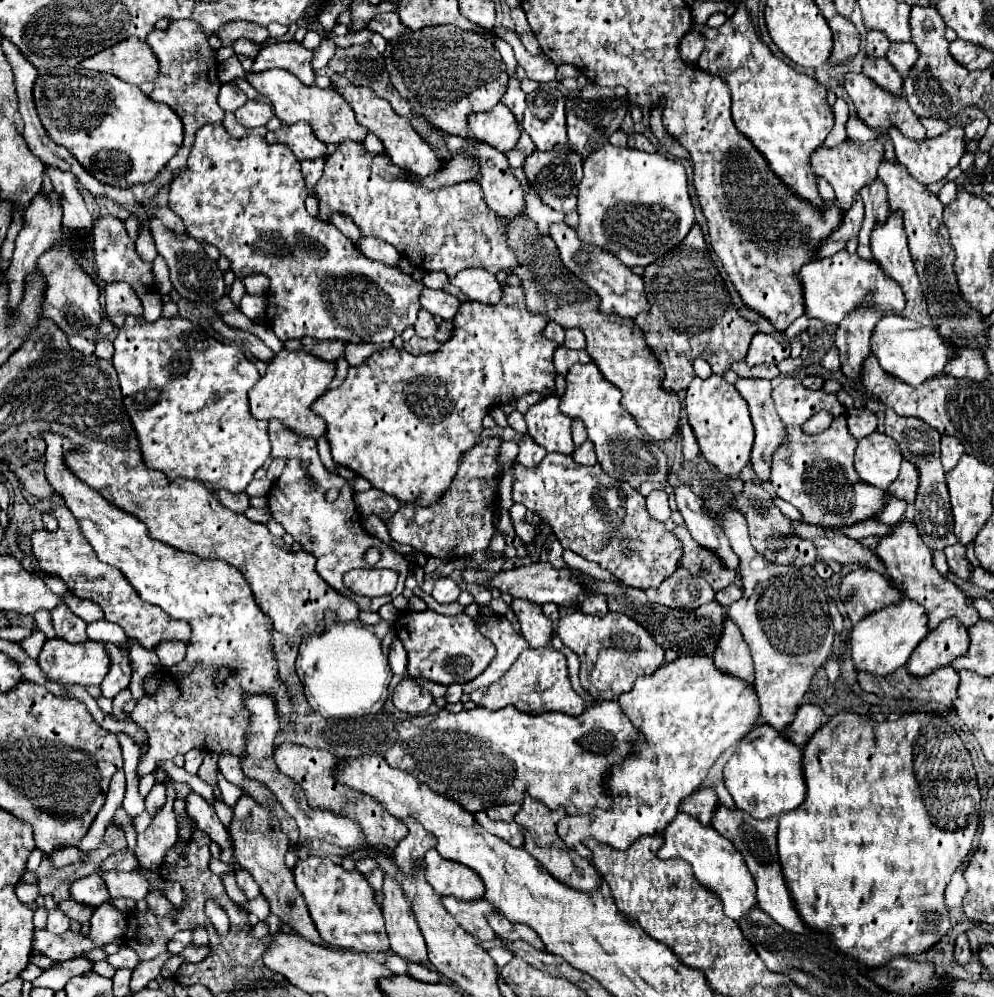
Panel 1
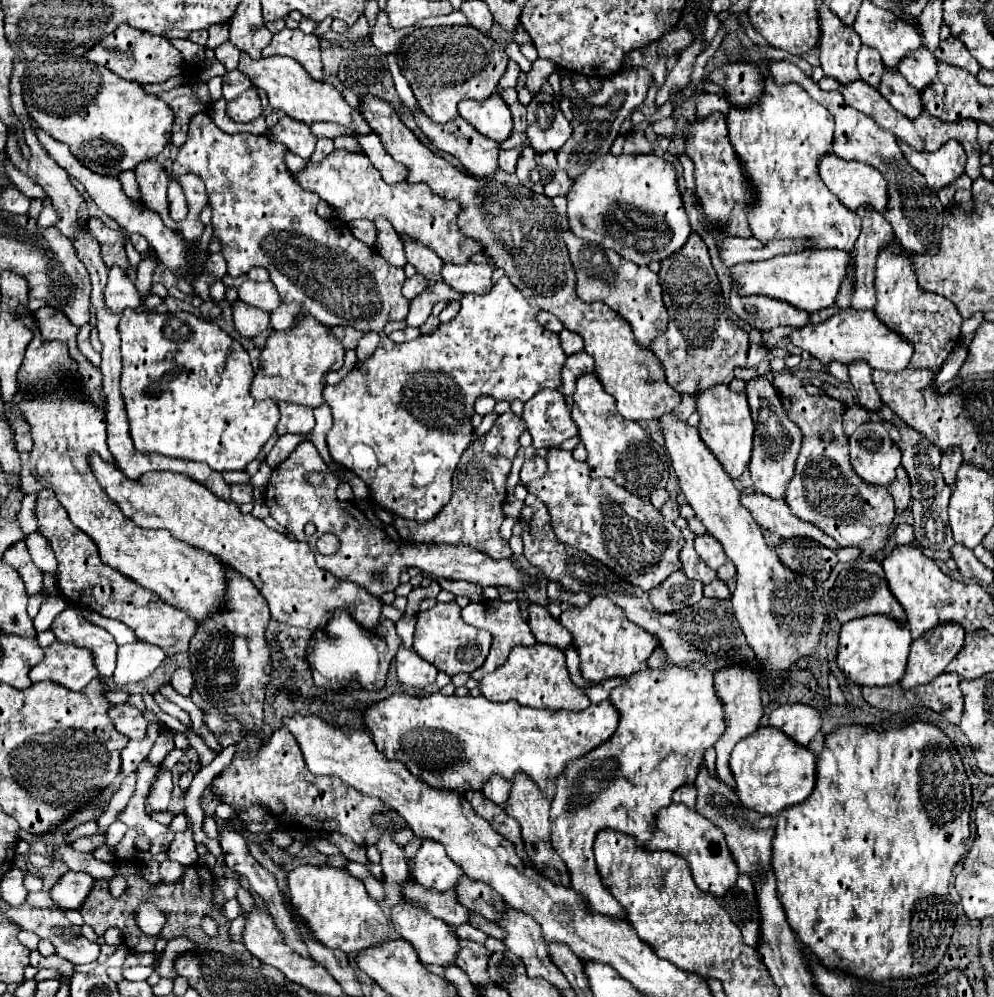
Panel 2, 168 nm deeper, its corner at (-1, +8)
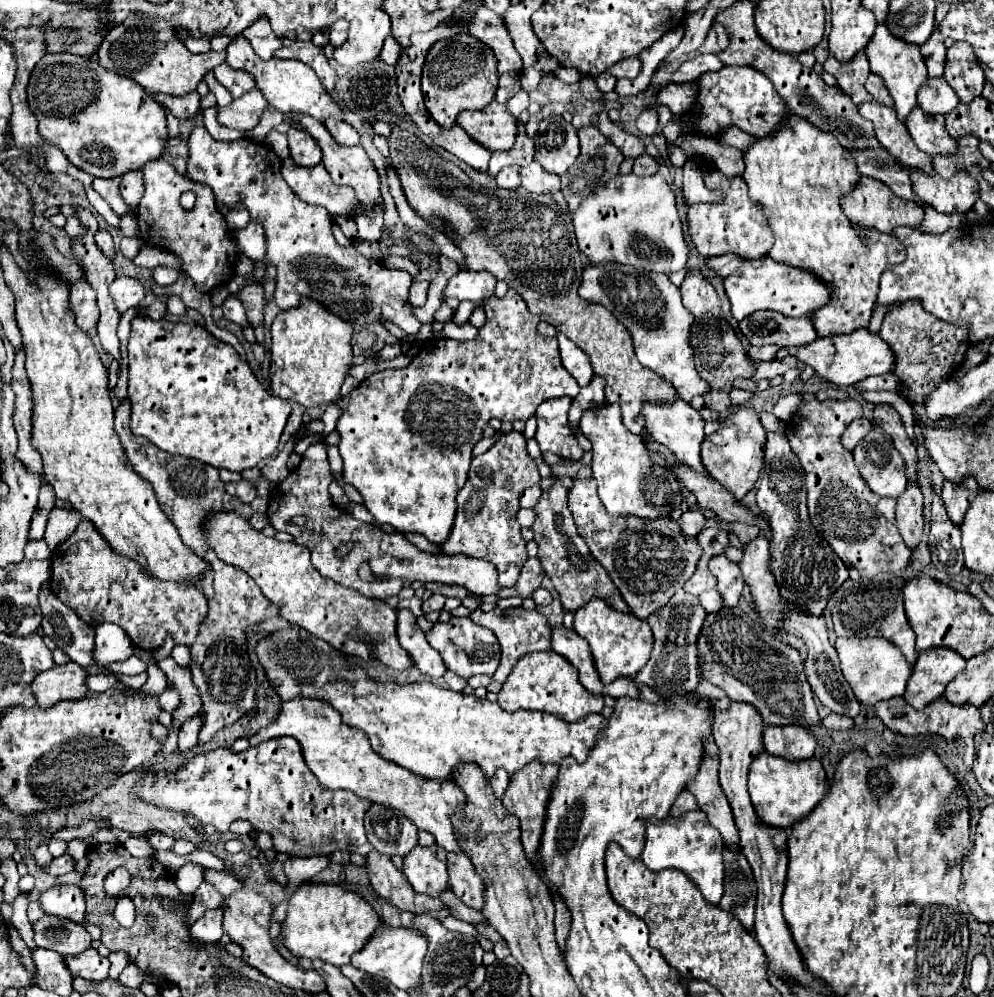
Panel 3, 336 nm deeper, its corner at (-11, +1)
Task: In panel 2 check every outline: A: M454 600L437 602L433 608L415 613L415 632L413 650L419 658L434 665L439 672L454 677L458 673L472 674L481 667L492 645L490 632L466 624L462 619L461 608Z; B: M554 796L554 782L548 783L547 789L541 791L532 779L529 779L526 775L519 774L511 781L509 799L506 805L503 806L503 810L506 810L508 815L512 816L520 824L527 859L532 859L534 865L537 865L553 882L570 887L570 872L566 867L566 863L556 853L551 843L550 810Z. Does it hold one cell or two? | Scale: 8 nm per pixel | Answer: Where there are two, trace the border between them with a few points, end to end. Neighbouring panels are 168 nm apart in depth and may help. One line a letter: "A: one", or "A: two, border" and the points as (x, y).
A: one
B: one

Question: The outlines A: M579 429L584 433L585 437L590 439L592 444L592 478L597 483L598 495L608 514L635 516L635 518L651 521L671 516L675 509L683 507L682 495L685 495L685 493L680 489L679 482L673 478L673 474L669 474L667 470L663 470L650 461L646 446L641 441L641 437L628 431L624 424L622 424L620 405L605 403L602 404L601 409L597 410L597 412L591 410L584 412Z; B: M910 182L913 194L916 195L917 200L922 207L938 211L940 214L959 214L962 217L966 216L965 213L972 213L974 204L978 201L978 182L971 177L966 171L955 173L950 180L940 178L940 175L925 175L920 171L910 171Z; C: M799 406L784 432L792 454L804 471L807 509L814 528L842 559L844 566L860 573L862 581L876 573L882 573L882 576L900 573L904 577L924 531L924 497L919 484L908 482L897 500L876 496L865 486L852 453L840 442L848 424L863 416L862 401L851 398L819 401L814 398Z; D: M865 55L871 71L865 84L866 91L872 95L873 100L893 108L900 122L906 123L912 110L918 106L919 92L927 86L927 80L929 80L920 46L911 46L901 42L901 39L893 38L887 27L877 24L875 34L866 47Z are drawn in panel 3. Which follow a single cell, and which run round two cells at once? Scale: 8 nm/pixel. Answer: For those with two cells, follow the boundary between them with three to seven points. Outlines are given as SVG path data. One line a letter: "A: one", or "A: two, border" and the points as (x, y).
A: one
B: one
C: two, border (897, 500), (894, 508), (894, 520), (897, 531), (903, 542), (913, 551)
D: two, border (871, 74), (874, 74), (883, 83), (884, 88), (892, 99), (893, 107)

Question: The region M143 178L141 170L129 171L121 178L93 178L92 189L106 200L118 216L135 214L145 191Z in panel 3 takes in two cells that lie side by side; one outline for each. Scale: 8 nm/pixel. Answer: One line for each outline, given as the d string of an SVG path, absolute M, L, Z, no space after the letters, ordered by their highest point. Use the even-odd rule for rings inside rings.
M141 170L129 171L129 173L121 176L120 192L124 198L124 203L129 204L131 209L138 207L143 193L144 187L144 175Z
M93 178L92 189L100 194L110 208L118 214L118 216L127 213L135 214L135 209L131 209L129 204L124 203L124 198L120 192L121 178L101 179Z

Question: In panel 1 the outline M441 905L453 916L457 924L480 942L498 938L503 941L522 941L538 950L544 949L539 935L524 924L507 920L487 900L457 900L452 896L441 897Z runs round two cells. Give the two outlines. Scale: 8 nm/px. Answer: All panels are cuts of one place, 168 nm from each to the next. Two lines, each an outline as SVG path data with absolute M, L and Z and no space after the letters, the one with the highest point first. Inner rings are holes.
M452 896L441 897L441 905L453 916L457 924L480 942L487 942L497 938L492 931L487 917L490 912L495 912L493 905L485 899L480 900L457 900Z
M498 911L488 914L487 923L489 923L492 931L497 934L497 937L503 939L503 941L522 941L531 944L538 950L544 949L541 938L533 931L533 928L510 922Z

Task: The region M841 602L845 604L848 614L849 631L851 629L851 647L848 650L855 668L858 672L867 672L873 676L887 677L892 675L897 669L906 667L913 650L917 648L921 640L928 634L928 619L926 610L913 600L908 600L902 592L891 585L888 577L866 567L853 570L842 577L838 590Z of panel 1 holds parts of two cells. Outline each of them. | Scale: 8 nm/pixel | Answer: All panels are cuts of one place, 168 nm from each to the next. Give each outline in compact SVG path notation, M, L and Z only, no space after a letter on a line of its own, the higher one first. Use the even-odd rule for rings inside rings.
M866 567L843 576L838 591L849 616L849 626L857 624L872 612L900 603L904 598L902 592L891 585L886 575Z
M904 597L903 599L900 600L900 603L892 604L886 608L881 609L881 611L872 612L872 614L869 614L869 616L865 616L865 618L861 619L861 621L857 622L857 624L850 626L848 630L848 634L850 629L851 629L851 638L849 638L849 640L851 640L851 647L849 647L848 644L848 650L850 651L850 656L852 658L855 671L867 672L873 676L887 677L892 675L892 673L897 671L897 669L906 667L906 665L908 664L908 660L912 655L913 650L917 648L919 643L921 643L921 640L924 640L925 636L928 634L927 613L926 610L924 610L920 604L916 604L916 602L913 602L913 600L908 600L907 598Z

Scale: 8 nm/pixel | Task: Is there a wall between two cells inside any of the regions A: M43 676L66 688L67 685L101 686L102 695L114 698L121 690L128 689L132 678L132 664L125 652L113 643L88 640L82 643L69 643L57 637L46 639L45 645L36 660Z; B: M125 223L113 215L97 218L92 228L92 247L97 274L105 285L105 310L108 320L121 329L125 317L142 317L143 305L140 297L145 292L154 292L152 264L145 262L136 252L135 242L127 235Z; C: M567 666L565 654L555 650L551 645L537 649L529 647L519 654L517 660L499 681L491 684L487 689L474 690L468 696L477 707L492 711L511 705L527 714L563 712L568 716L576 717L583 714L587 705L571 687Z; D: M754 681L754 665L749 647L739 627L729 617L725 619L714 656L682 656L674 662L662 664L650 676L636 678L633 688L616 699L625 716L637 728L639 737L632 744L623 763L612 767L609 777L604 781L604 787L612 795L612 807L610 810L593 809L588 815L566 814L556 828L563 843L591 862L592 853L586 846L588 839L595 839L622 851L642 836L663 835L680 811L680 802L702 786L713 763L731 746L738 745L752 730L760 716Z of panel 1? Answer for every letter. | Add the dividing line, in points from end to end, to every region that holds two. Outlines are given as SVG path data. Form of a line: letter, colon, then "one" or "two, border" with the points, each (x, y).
A: two, border (104, 643), (109, 667), (101, 681), (101, 685)
B: two, border (106, 283), (125, 282), (139, 297)
C: one
D: two, border (712, 657), (713, 664), (719, 670), (753, 685)

